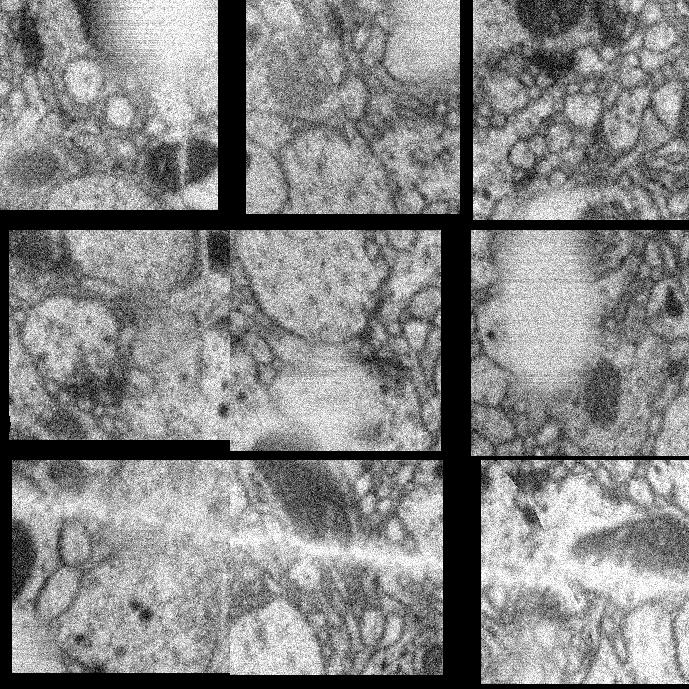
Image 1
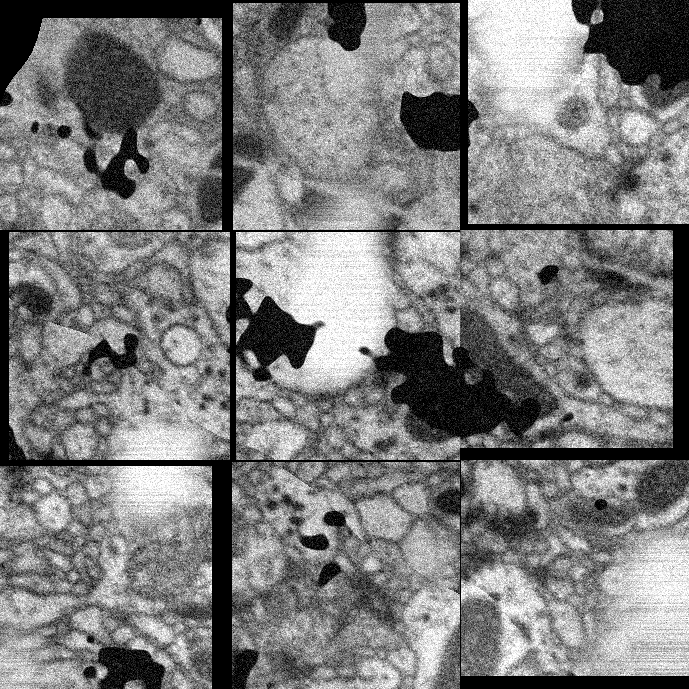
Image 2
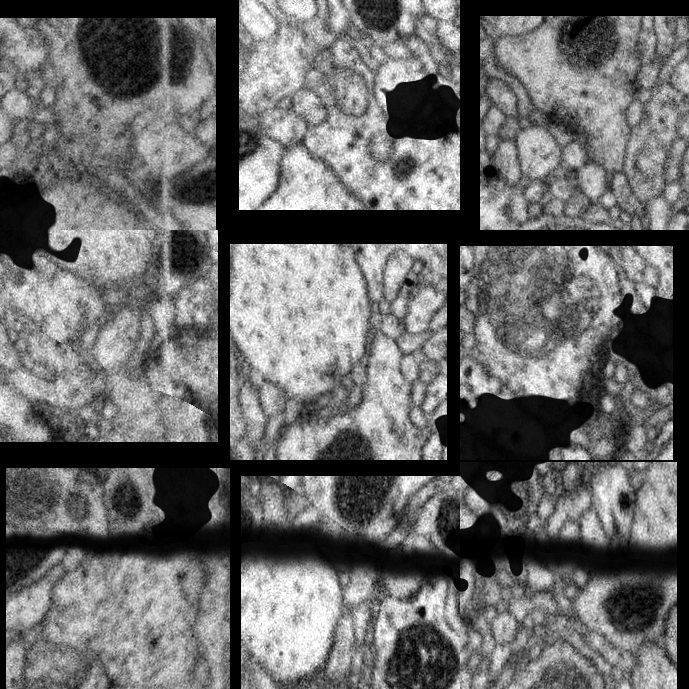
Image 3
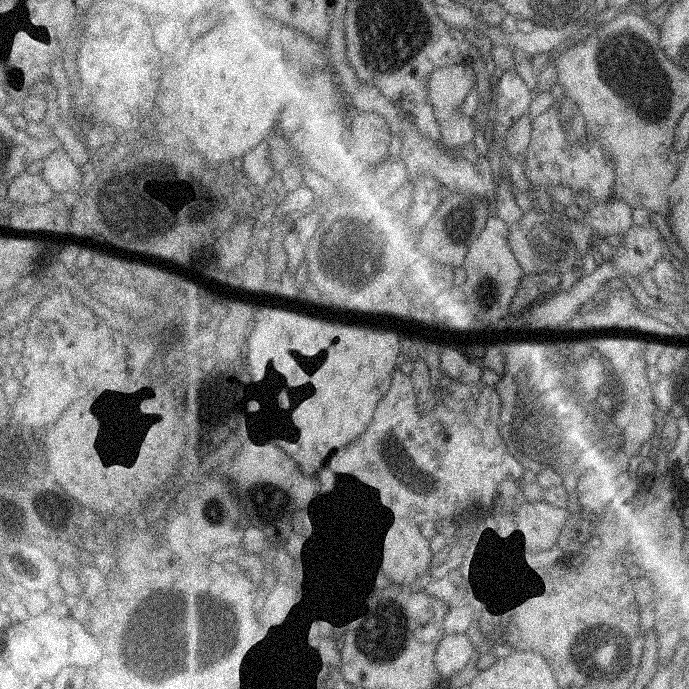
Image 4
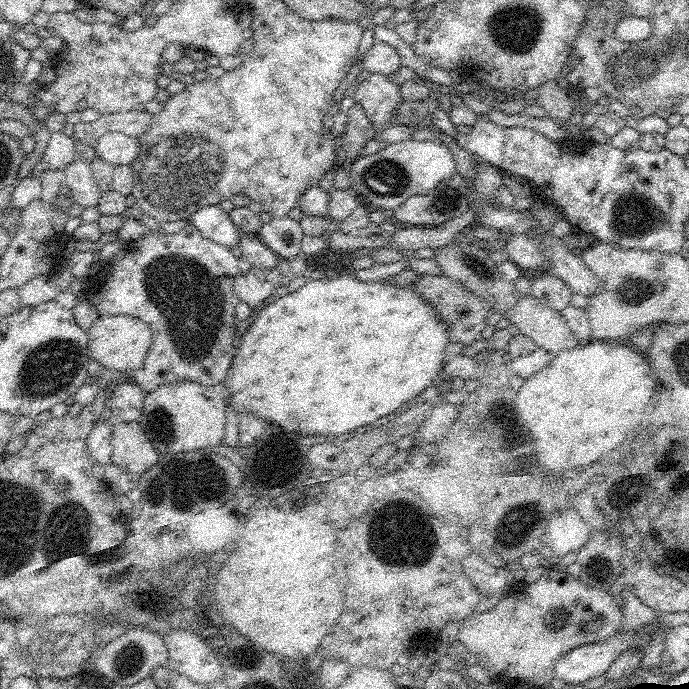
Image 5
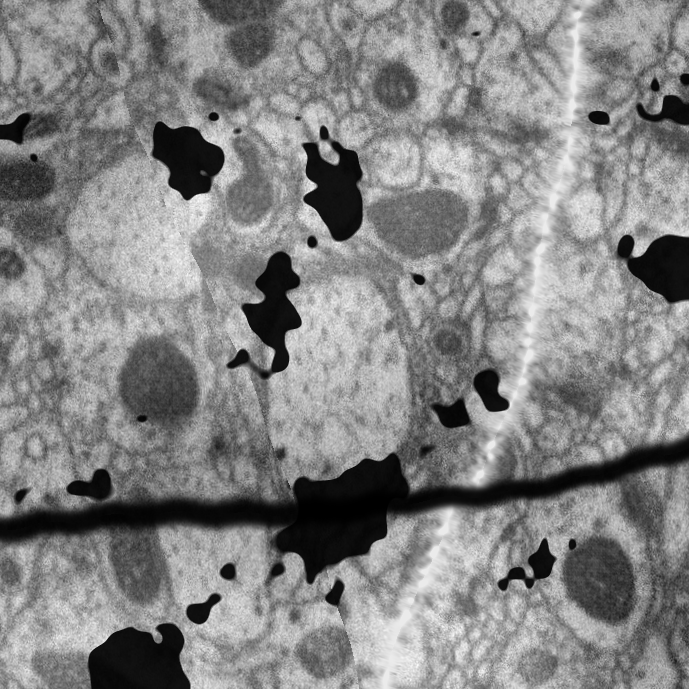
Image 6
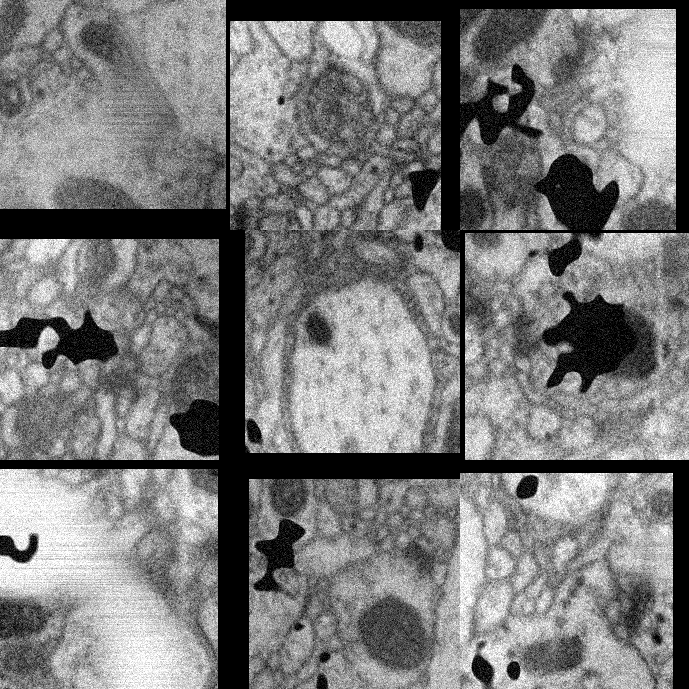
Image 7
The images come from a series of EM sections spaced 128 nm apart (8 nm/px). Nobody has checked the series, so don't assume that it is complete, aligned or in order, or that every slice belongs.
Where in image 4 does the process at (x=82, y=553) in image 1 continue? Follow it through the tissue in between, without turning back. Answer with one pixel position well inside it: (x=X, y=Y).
(x=63, y=174)

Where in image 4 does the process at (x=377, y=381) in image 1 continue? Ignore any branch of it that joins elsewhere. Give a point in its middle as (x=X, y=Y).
(x=356, y=256)

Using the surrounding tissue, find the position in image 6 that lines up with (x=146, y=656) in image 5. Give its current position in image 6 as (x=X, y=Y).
(x=102, y=82)

